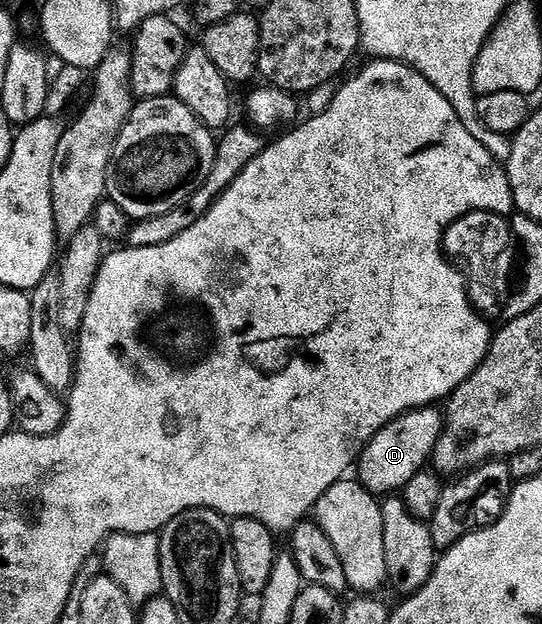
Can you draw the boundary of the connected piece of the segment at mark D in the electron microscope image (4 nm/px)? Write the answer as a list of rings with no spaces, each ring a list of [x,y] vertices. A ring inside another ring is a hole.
[[[433,406],[405,411],[384,426],[364,447],[358,460],[358,481],[377,497],[386,497],[403,490],[414,473],[429,462],[443,429],[444,415],[436,412]]]

